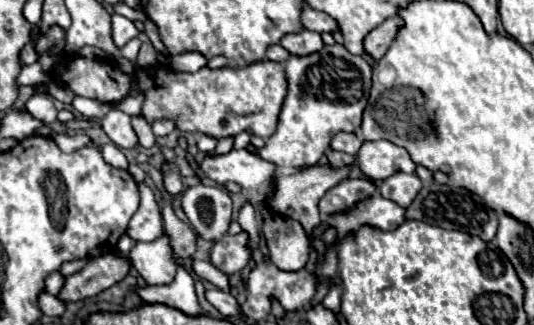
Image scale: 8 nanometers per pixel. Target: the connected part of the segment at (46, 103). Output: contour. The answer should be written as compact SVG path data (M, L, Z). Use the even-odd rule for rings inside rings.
M33 96L29 98L23 108L37 120L45 122L45 124L51 124L57 120L57 108L53 106L53 100L51 98L45 98L45 96Z

